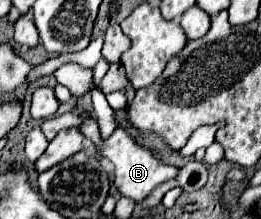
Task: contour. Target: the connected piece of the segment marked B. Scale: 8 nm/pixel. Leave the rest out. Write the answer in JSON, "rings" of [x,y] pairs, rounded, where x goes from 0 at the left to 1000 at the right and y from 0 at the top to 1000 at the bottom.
{"rings":[[[322,530],[307,598],[330,630],[333,616],[345,621],[368,680],[391,699],[398,721],[414,721],[437,744],[437,763],[444,763],[444,817],[437,817],[444,863],[452,863],[467,890],[506,900],[506,909],[529,918],[529,927],[536,927],[544,909],[559,909],[605,845],[636,836],[644,817],[667,817],[667,808],[682,799],[682,781],[690,781],[682,763],[621,753],[613,735],[598,735],[590,708],[582,708],[552,662],[536,662],[536,653],[490,607],[483,580],[452,580],[452,589],[437,598],[437,616],[391,653],[368,553],[349,534]]]}

